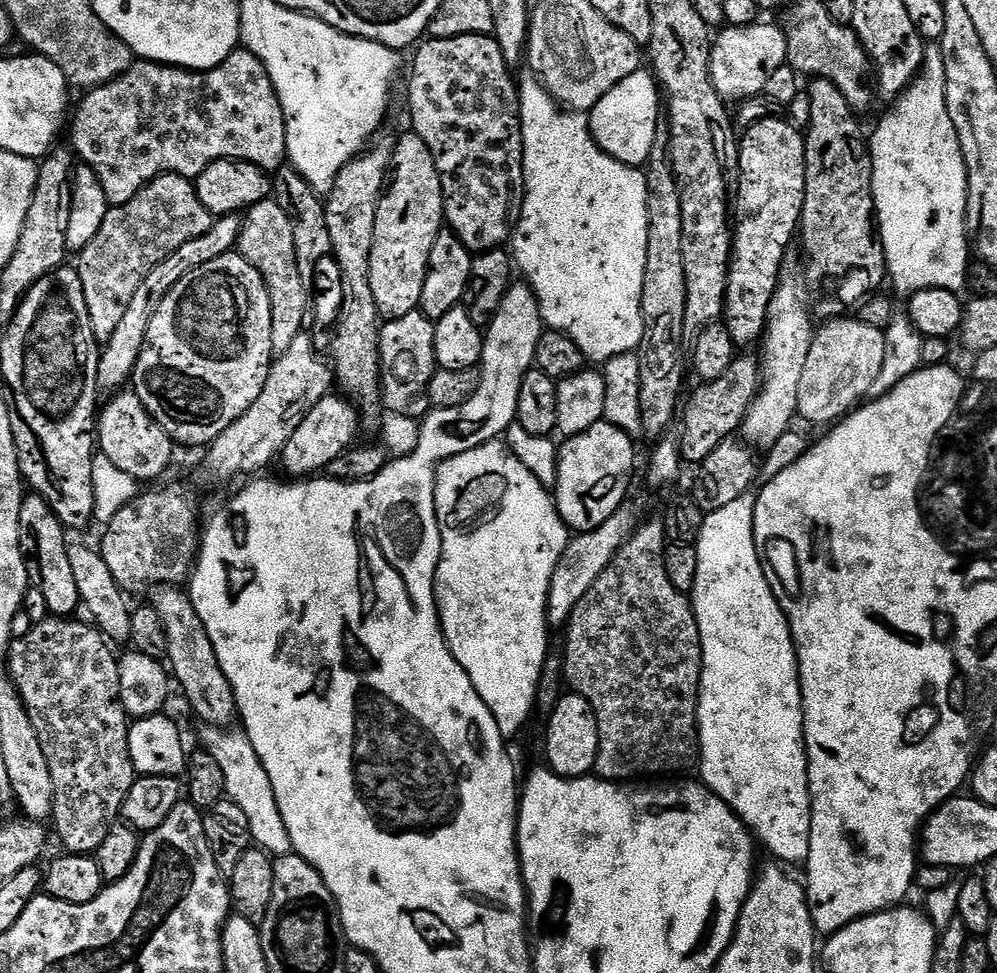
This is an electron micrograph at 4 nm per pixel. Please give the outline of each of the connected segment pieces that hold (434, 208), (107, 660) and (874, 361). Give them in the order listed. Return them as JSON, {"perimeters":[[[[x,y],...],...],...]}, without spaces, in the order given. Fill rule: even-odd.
{"perimeters":[[[[411,130],[397,139],[392,150],[392,161],[388,167],[388,178],[384,195],[378,202],[378,214],[374,218],[374,246],[370,250],[370,290],[374,290],[374,302],[381,317],[388,320],[402,318],[403,315],[417,311],[422,298],[422,282],[426,282],[430,250],[434,250],[434,238],[438,238],[441,228],[445,227],[444,191],[438,174],[438,166],[434,166],[434,154],[430,154],[430,146],[418,138]]],[[[49,618],[40,623],[33,623],[32,629],[25,637],[13,639],[8,659],[6,661],[7,675],[10,677],[13,686],[18,690],[22,702],[30,716],[30,722],[34,722],[34,730],[38,730],[38,742],[42,742],[42,751],[46,756],[46,762],[50,766],[50,775],[53,778],[53,808],[50,817],[51,823],[56,823],[56,832],[60,840],[65,844],[67,851],[72,854],[94,854],[99,850],[103,839],[106,838],[112,826],[121,819],[126,794],[130,794],[130,786],[134,786],[138,775],[134,762],[131,761],[130,750],[128,749],[128,729],[130,717],[124,711],[122,698],[118,690],[118,666],[120,661],[117,653],[112,653],[109,641],[103,632],[91,623],[76,620],[77,618]]],[[[832,318],[824,324],[815,329],[812,337],[812,345],[810,346],[810,354],[806,354],[806,367],[802,370],[802,382],[798,382],[798,416],[802,421],[809,420],[812,424],[828,424],[827,426],[833,425],[835,422],[839,422],[848,415],[849,412],[853,411],[868,396],[868,391],[872,387],[875,378],[878,374],[882,374],[882,362],[885,361],[886,342],[884,341],[884,332],[881,329],[875,328],[874,326],[867,325],[866,322],[862,322],[857,318]]]]}

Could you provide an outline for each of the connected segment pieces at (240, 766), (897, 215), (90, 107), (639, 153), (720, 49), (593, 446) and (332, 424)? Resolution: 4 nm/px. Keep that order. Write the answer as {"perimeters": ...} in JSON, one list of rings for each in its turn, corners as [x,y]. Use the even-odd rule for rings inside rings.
{"perimeters":[[[[203,725],[202,729],[212,732],[212,736],[198,736],[199,743],[203,751],[216,748],[216,752],[209,752],[209,754],[214,760],[220,760],[218,766],[221,767],[223,778],[226,779],[225,795],[236,805],[242,807],[242,812],[246,814],[246,820],[250,824],[253,843],[264,849],[269,855],[275,857],[289,855],[292,852],[290,834],[286,830],[286,822],[282,822],[277,798],[274,797],[274,788],[261,760],[257,758],[253,744],[238,730],[232,732],[233,729],[230,728],[208,725]]],[[[932,46],[925,51],[924,64],[920,67],[915,80],[908,89],[895,101],[896,104],[880,120],[880,129],[870,136],[870,151],[872,153],[872,197],[876,203],[875,223],[878,225],[878,235],[884,247],[884,257],[888,263],[887,275],[892,276],[892,284],[900,292],[911,294],[927,288],[945,288],[959,293],[960,287],[968,280],[968,256],[970,260],[970,241],[968,239],[968,175],[966,162],[962,158],[962,146],[958,142],[958,134],[954,130],[954,122],[950,122],[950,114],[946,110],[946,70],[944,60],[940,56],[939,47]]],[[[247,50],[231,52],[217,68],[207,72],[140,60],[117,80],[93,88],[85,96],[88,97],[76,108],[76,117],[70,120],[70,148],[83,167],[94,170],[112,206],[130,202],[138,190],[165,172],[195,178],[216,160],[245,160],[258,165],[263,172],[275,174],[288,159],[282,102],[278,102],[274,82],[270,82],[264,63]]],[[[641,68],[618,82],[617,86],[592,108],[588,114],[589,128],[592,137],[604,152],[623,164],[641,167],[647,163],[653,148],[660,123],[659,110],[661,113],[662,100],[658,82],[651,71]]],[[[757,22],[741,28],[728,26],[720,33],[721,36],[715,37],[710,58],[710,74],[716,93],[728,102],[741,102],[761,95],[770,74],[782,67],[788,58],[783,27]]],[[[599,422],[584,433],[567,437],[559,445],[560,461],[554,485],[556,509],[573,533],[589,532],[625,503],[632,467],[636,464],[636,444],[618,426]],[[565,443],[565,444],[563,444]]],[[[343,395],[324,396],[302,418],[302,426],[298,426],[294,434],[290,434],[290,442],[286,442],[286,446],[280,451],[278,464],[292,478],[308,478],[313,474],[323,473],[330,462],[334,462],[334,458],[357,443],[356,416],[358,417],[357,409]]]]}

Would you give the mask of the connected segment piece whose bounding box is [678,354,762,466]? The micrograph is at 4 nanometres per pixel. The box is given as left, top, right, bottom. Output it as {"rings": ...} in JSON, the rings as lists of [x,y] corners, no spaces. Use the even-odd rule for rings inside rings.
{"rings":[[[740,354],[735,357],[728,372],[722,374],[720,378],[714,378],[713,381],[701,383],[699,385],[700,388],[693,390],[692,397],[689,400],[687,397],[686,403],[682,408],[682,415],[678,420],[678,428],[680,424],[680,436],[678,435],[680,459],[685,465],[693,464],[693,466],[699,466],[703,464],[706,458],[710,458],[710,453],[714,450],[714,446],[718,446],[718,442],[722,442],[727,436],[736,436],[739,433],[740,426],[743,424],[746,414],[754,402],[754,398],[760,393],[761,379],[762,368],[758,363],[757,357],[755,360],[752,356],[742,356]]]}

